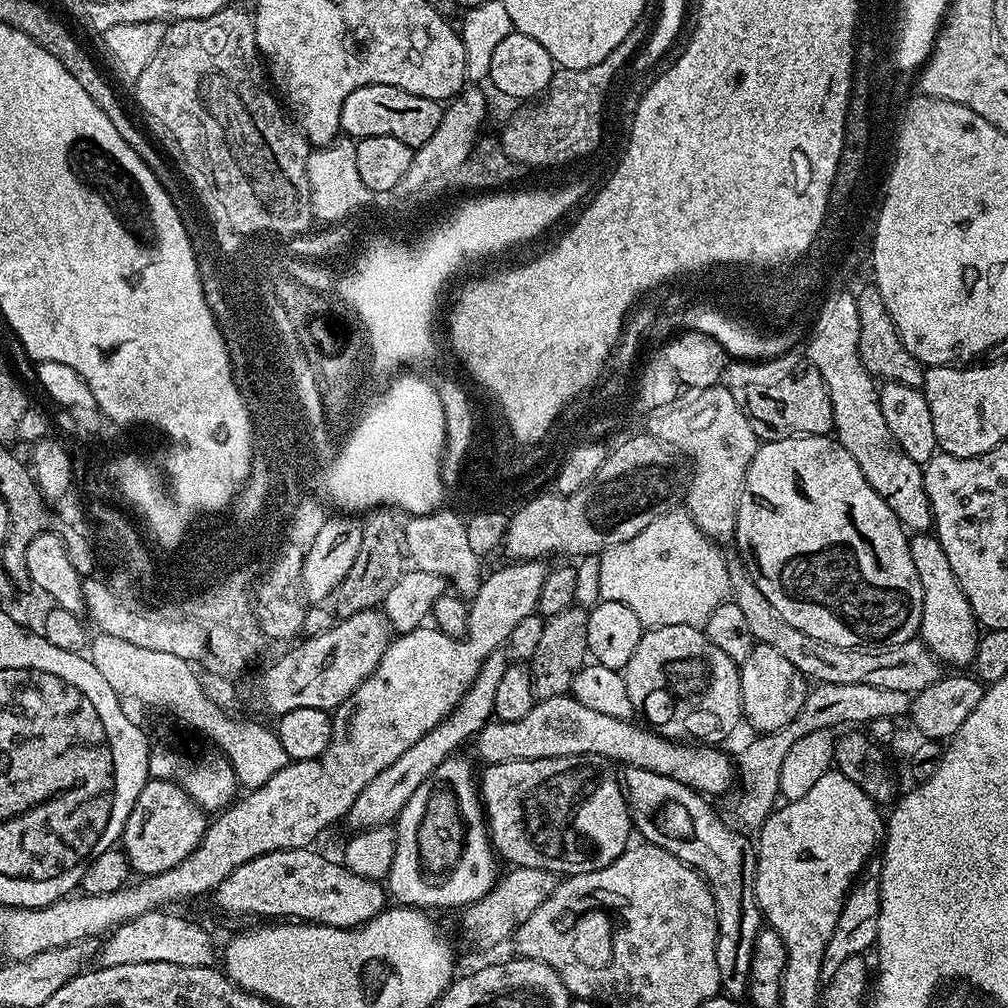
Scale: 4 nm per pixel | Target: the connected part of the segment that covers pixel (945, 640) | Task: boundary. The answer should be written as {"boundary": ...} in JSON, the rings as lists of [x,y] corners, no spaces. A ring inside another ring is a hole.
{"boundary":[[[916,534],[909,539],[910,558],[914,558],[914,570],[918,570],[918,582],[922,582],[922,618],[920,619],[919,639],[941,661],[953,664],[953,669],[964,670],[971,665],[976,656],[976,647],[982,635],[972,613],[970,602],[958,586],[954,570],[950,570],[950,561],[946,559],[946,550],[937,542],[935,535]]]}

